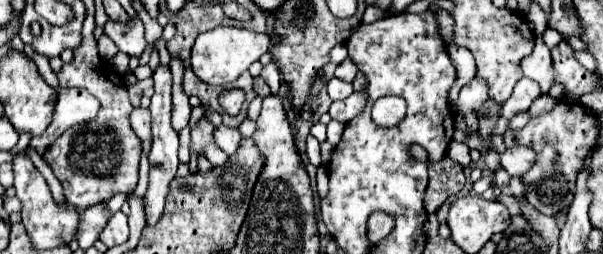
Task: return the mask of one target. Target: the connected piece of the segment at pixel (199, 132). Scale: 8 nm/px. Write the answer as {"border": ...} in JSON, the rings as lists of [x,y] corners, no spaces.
{"border":[[[202,118],[191,128],[190,149],[195,151],[198,156],[204,156],[210,160],[212,166],[222,166],[226,162],[226,154],[216,146],[214,142],[214,126],[206,118]]]}

